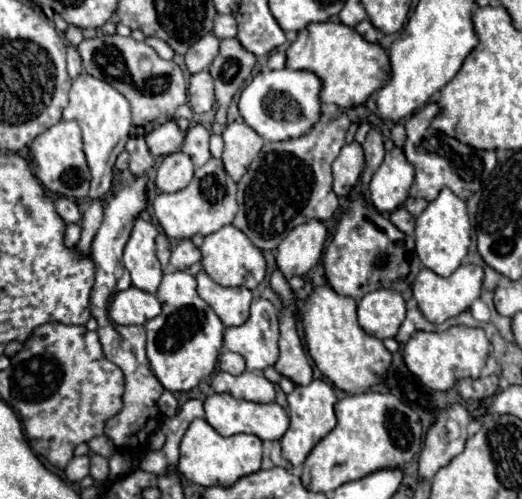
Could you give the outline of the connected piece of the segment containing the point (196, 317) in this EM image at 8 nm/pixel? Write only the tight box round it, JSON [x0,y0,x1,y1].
[144,271,224,393]

